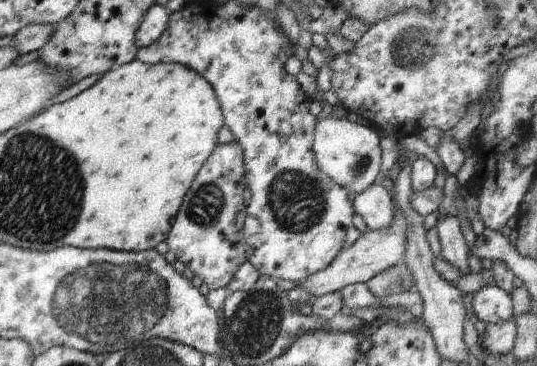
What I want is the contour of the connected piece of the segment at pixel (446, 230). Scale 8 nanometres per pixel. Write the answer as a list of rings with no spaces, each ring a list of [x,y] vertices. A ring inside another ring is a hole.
[[[446,215],[444,220],[435,227],[441,244],[442,260],[449,262],[463,275],[470,273],[468,264],[470,249],[465,243],[461,232],[461,224],[455,216]]]

